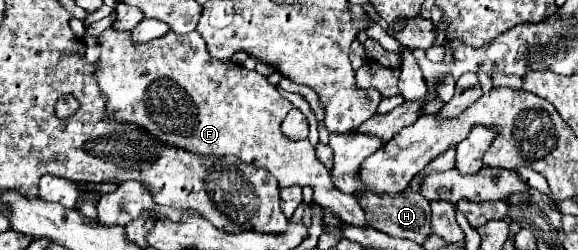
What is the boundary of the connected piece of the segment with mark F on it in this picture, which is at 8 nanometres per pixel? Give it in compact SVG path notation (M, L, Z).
M106 29L100 35L100 59L98 69L94 73L100 93L106 97L106 113L108 117L120 121L120 123L132 123L142 127L152 139L184 149L196 155L206 157L226 157L234 155L240 161L246 161L248 165L256 165L262 169L268 169L282 187L304 187L310 185L314 189L314 203L320 207L332 209L342 221L350 225L364 227L368 225L364 217L364 209L356 205L356 199L352 195L340 193L330 179L328 169L318 161L316 151L308 139L304 141L288 141L284 139L280 131L280 123L286 117L286 113L292 109L292 103L284 99L274 85L268 83L264 75L258 71L248 71L244 65L238 65L234 61L218 61L206 51L206 43L200 37L198 31L192 31L188 35L178 35L168 31L164 37L158 37L156 41L148 43L134 43L130 39L128 31L114 31Z

